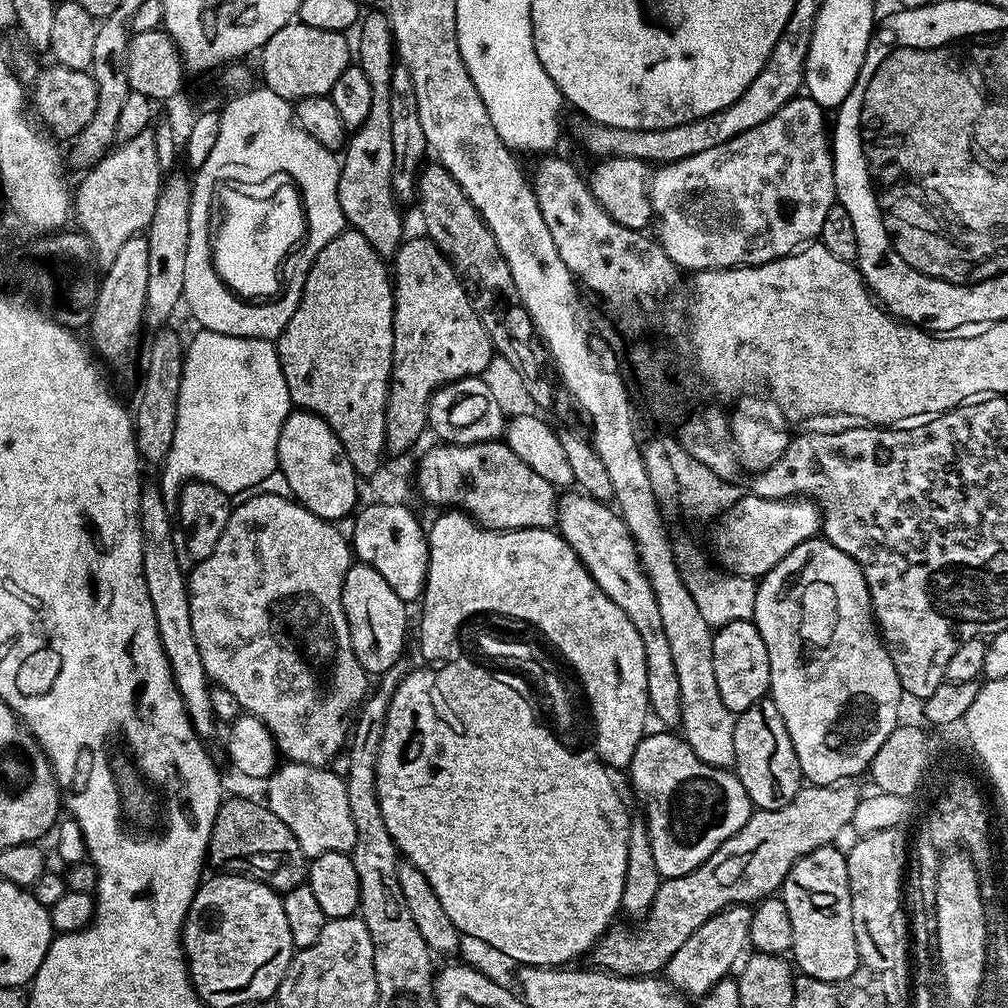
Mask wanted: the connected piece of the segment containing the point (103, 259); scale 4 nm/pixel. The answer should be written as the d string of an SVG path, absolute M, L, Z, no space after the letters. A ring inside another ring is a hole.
M144 131L136 138L113 147L83 176L80 189L74 192L74 220L76 216L80 223L79 231L94 249L94 260L101 264L101 269L107 270L114 258L118 258L122 245L130 238L141 235L154 217L162 187L154 132Z

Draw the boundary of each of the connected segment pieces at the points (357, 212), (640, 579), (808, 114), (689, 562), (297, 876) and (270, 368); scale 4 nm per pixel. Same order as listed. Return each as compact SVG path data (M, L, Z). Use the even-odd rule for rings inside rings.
M380 11L367 16L368 13L358 24L360 37L354 40L354 56L362 74L366 74L366 79L370 81L370 114L366 114L366 122L362 122L362 126L351 133L343 149L338 178L338 202L342 206L345 221L355 231L361 232L366 242L370 242L370 246L374 246L374 250L381 256L392 258L405 235L400 212L396 209L398 199L392 191L395 158L390 126L390 94L392 70L398 57L387 15Z
M568 490L559 497L556 506L556 524L564 541L586 566L586 570L598 582L598 586L634 622L638 638L642 638L646 650L646 690L648 706L653 717L669 720L672 726L680 723L680 688L678 674L674 671L674 658L670 654L670 641L662 627L662 614L654 598L654 590L646 578L636 554L636 543L624 525L624 519L615 507L593 496L585 496L579 490Z
M797 98L786 102L786 106L782 106L782 110L775 112L770 118L766 118L766 122L762 122L762 126L754 126L752 130L746 130L742 134L738 134L734 138L730 138L728 142L722 142L720 146L713 146L710 150L702 150L700 154L694 154L688 158L676 160L672 164L666 164L657 167L651 173L650 183L648 186L648 201L652 207L652 215L654 217L654 228L656 224L656 232L654 231L655 239L662 246L662 250L676 264L677 269L692 268L693 273L706 272L710 268L734 268L737 266L751 266L754 264L765 264L768 260L775 260L778 256L790 256L797 251L801 246L807 245L809 242L815 241L822 230L822 222L826 222L826 214L830 214L833 204L837 203L836 199L836 183L834 182L834 170L832 169L832 146L830 143L830 128L824 125L825 109L821 108L811 98Z
M676 528L669 531L669 536L671 554L674 555L674 564L682 584L690 591L690 596L697 603L698 610L701 611L702 618L705 618L707 624L717 628L731 621L752 620L754 604L757 602L757 581L749 576L708 569L708 560L694 539L685 538Z
M225 799L221 803L208 843L208 860L220 867L217 869L247 874L281 894L305 883L310 867L309 857L298 846L298 838L290 834L286 822L271 812L267 803L260 801L259 804L256 800Z
M207 330L197 331L197 336L187 341L184 354L184 369L182 370L182 386L178 390L178 414L174 422L174 442L170 442L170 450L162 461L164 469L160 472L158 483L160 493L164 496L166 510L175 513L178 508L180 489L190 480L201 480L218 490L229 494L238 490L246 490L249 486L258 486L262 478L270 478L278 470L276 459L278 458L278 434L282 434L282 426L286 422L289 412L294 405L290 398L290 390L286 386L286 378L282 374L280 356L276 353L275 343L271 340L260 340L256 336L231 336L230 334L218 334Z

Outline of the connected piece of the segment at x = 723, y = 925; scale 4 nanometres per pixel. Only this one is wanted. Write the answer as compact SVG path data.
M748 906L723 908L718 914L711 916L702 926L698 926L698 930L694 930L694 934L690 934L690 938L686 938L686 942L682 942L682 946L678 946L678 950L669 958L666 965L669 980L667 983L685 997L703 998L719 980L725 979L731 973L728 971L732 967L737 967L738 961L745 955L744 944L746 948L749 943L751 921L752 908Z

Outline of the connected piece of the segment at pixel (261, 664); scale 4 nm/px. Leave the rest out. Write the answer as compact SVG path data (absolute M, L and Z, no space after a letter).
M255 496L246 502L233 507L230 518L226 522L226 530L222 530L222 538L218 538L218 546L206 557L199 561L187 573L188 601L190 602L190 622L194 626L194 642L198 646L198 654L202 654L202 666L206 670L209 681L213 685L230 690L234 698L238 698L241 709L245 713L257 716L272 733L277 749L284 752L289 761L297 764L327 765L327 760L336 756L336 751L343 749L346 744L346 728L344 719L348 711L355 709L365 699L369 691L369 673L358 662L354 654L354 646L350 642L350 630L346 622L346 614L342 606L342 586L346 578L346 570L354 563L354 553L350 547L347 535L339 532L335 523L318 518L310 510L296 503L295 499L287 496Z

